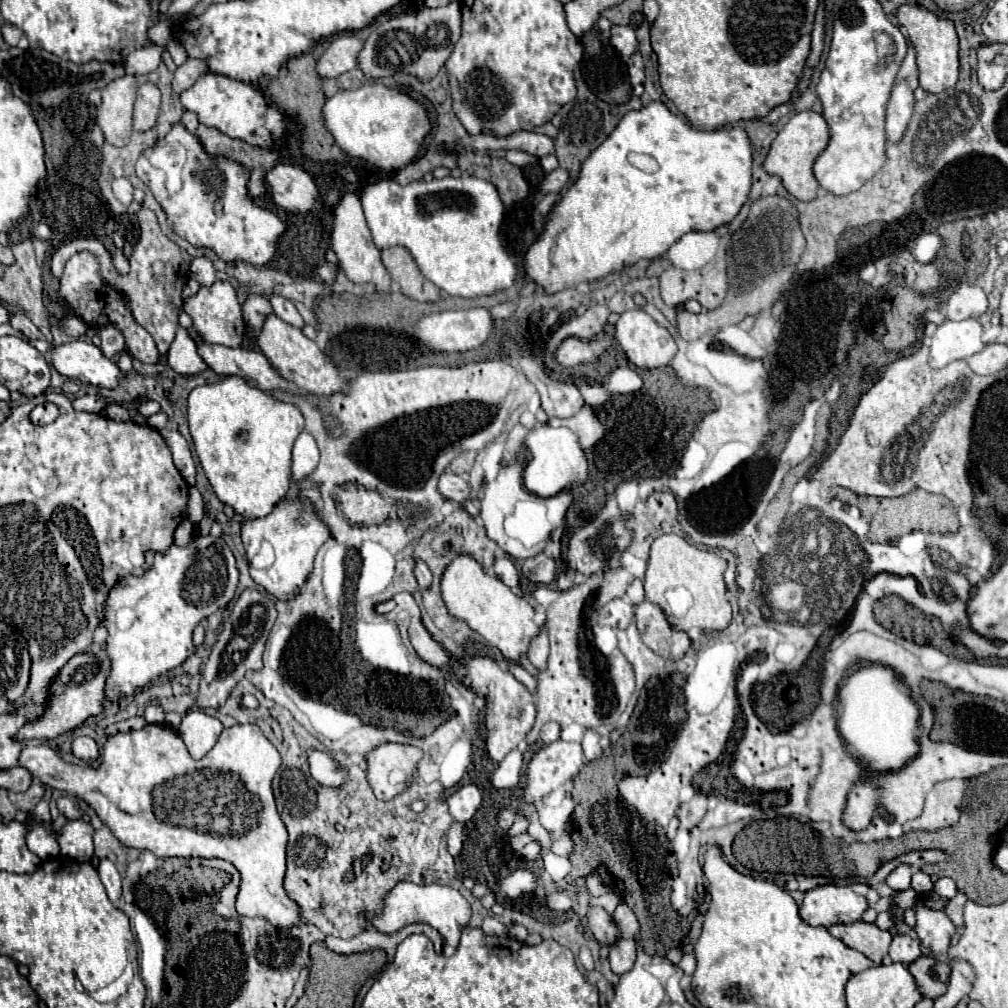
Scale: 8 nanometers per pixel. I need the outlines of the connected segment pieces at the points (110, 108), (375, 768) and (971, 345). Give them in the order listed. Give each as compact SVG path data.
M124 75L102 89L102 105L96 111L96 121L102 127L106 141L116 147L128 143L132 135L132 105L138 83L134 75Z
M380 743L366 755L368 771L366 779L374 795L382 801L390 801L402 789L410 785L422 751L402 743Z
M978 319L946 321L938 327L930 341L930 365L946 367L956 359L966 359L984 349L982 325Z

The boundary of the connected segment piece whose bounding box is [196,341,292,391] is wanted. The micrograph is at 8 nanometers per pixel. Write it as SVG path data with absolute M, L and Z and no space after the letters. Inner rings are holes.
M198 341L196 347L202 361L218 375L238 375L246 379L248 385L262 391L274 391L278 387L292 389L292 385L272 369L268 359L260 351L256 353L242 347L232 349L226 345L212 345L206 341Z

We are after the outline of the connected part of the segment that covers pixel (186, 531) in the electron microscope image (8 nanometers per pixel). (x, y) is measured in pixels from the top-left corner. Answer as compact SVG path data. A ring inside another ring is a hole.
M184 519L184 521L176 527L176 531L174 531L174 543L176 543L178 547L186 547L186 545L190 543L192 535L194 535L194 525L192 525L188 519Z

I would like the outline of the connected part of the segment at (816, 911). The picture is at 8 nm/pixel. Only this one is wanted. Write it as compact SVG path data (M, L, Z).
M822 885L822 889L812 889L804 895L800 905L800 917L804 923L812 927L830 927L834 923L854 923L860 919L864 909L868 907L866 899L854 893L848 885Z

